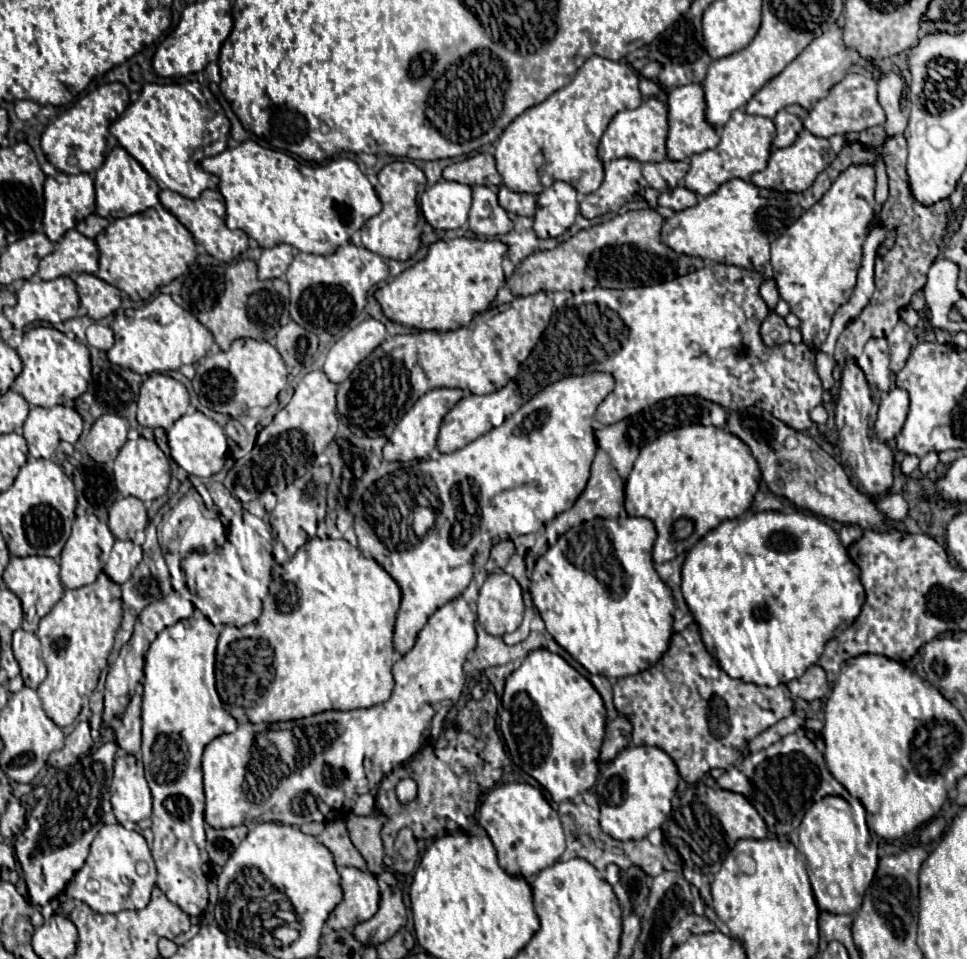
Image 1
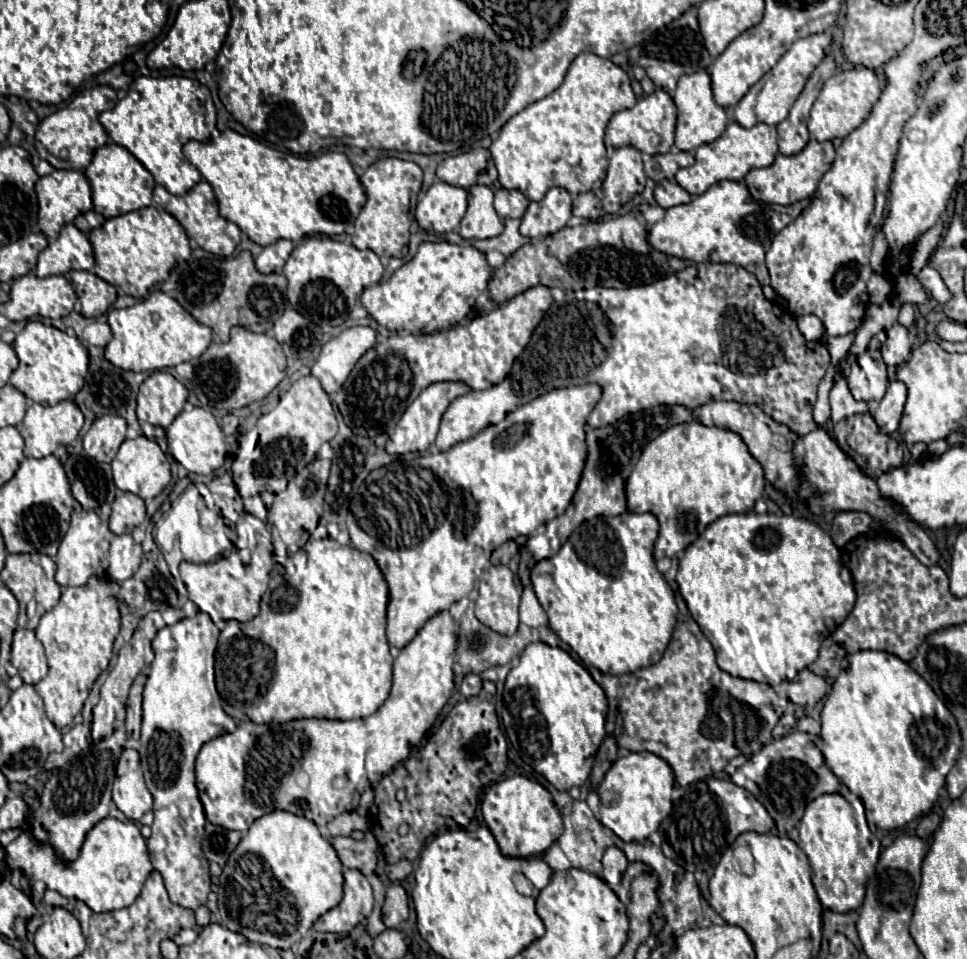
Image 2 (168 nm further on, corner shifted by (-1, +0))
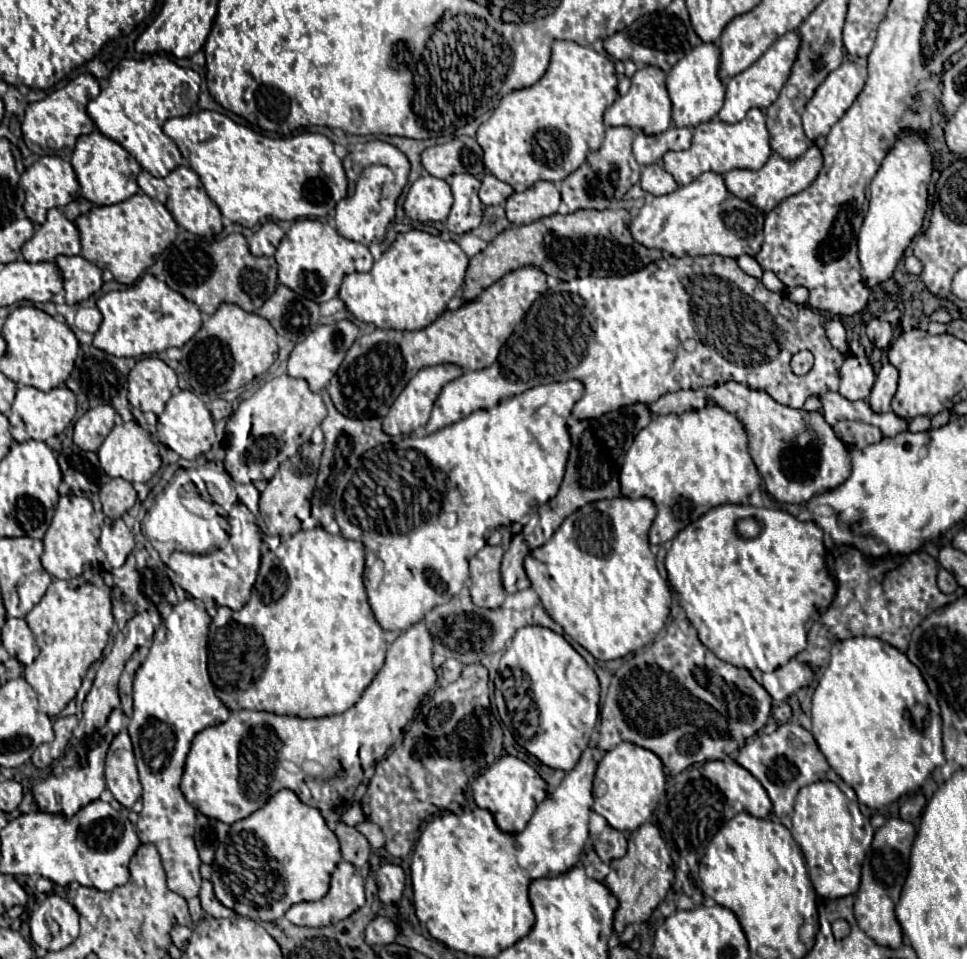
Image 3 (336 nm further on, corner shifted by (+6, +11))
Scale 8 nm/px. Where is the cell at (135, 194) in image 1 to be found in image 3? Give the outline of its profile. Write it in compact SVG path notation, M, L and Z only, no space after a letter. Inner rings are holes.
M97 129L85 137L77 139L75 151L71 155L71 165L77 173L77 179L81 183L81 195L89 199L93 205L115 205L129 197L133 197L137 187L137 175L141 171L135 157L131 157L119 143L111 141Z

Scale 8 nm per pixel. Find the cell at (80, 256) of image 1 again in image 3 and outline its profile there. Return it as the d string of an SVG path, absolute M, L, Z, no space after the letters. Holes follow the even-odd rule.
M51 209L47 221L37 227L35 235L21 247L21 253L29 263L55 261L57 255L79 255L79 231L61 209Z

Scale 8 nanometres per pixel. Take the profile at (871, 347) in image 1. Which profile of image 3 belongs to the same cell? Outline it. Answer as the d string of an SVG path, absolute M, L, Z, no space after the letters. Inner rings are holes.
M849 355L840 368L840 385L839 393L849 399L849 401L857 401L857 399L867 399L875 381L875 373L871 369L868 358L864 355L857 357Z

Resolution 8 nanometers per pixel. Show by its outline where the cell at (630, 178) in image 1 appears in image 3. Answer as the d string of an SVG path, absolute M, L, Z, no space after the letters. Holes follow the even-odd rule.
M607 127L603 145L589 153L585 163L561 181L561 199L571 213L577 209L603 209L609 201L621 199L639 181L641 167L631 151L633 137L635 131L629 127Z

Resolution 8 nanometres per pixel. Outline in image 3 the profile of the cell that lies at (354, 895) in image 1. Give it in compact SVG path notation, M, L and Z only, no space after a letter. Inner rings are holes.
M343 861L337 865L337 869L331 875L329 893L319 901L301 901L297 905L291 905L285 911L285 919L293 925L299 925L299 927L325 927L325 925L333 925L333 923L341 921L341 919L347 919L351 913L355 913L363 905L365 905L363 877L357 873L357 869L351 863Z

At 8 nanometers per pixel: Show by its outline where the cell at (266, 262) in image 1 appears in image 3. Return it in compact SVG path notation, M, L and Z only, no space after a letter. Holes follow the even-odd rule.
M267 221L263 223L255 233L253 237L249 239L249 249L253 255L273 255L277 245L281 243L281 237L283 237L283 229L273 223L273 221Z

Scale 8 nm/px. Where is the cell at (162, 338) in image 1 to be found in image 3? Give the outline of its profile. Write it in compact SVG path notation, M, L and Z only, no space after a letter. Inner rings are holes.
M149 273L129 289L101 295L97 309L103 315L103 323L93 337L93 345L115 357L141 357L161 353L169 347L183 347L201 327L197 305Z

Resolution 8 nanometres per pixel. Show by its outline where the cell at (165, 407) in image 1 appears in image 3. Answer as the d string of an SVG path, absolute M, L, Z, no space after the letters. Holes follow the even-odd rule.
M145 357L135 363L129 373L129 403L141 407L141 411L153 411L159 415L173 389L177 387L175 371L159 357Z

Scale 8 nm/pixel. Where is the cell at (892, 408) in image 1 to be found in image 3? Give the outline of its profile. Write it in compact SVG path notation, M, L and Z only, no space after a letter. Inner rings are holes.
M885 363L877 373L875 385L869 395L869 405L875 413L891 411L891 399L897 391L897 369L891 363Z

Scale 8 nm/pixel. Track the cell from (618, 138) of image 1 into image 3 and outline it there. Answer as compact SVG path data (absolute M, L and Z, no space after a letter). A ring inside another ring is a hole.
M643 65L631 79L631 89L627 95L617 97L615 103L605 111L605 125L627 125L631 129L643 129L649 135L663 133L671 125L671 99L665 89L665 71L661 77L661 69L655 65Z

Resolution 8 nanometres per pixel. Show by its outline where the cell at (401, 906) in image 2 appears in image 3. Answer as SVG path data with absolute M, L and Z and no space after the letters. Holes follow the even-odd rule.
M381 859L379 865L381 867L377 869L375 881L377 881L377 887L379 887L381 903L385 903L385 905L399 903L403 887L405 887L405 873L403 873L403 869L399 865L387 863L385 859Z

